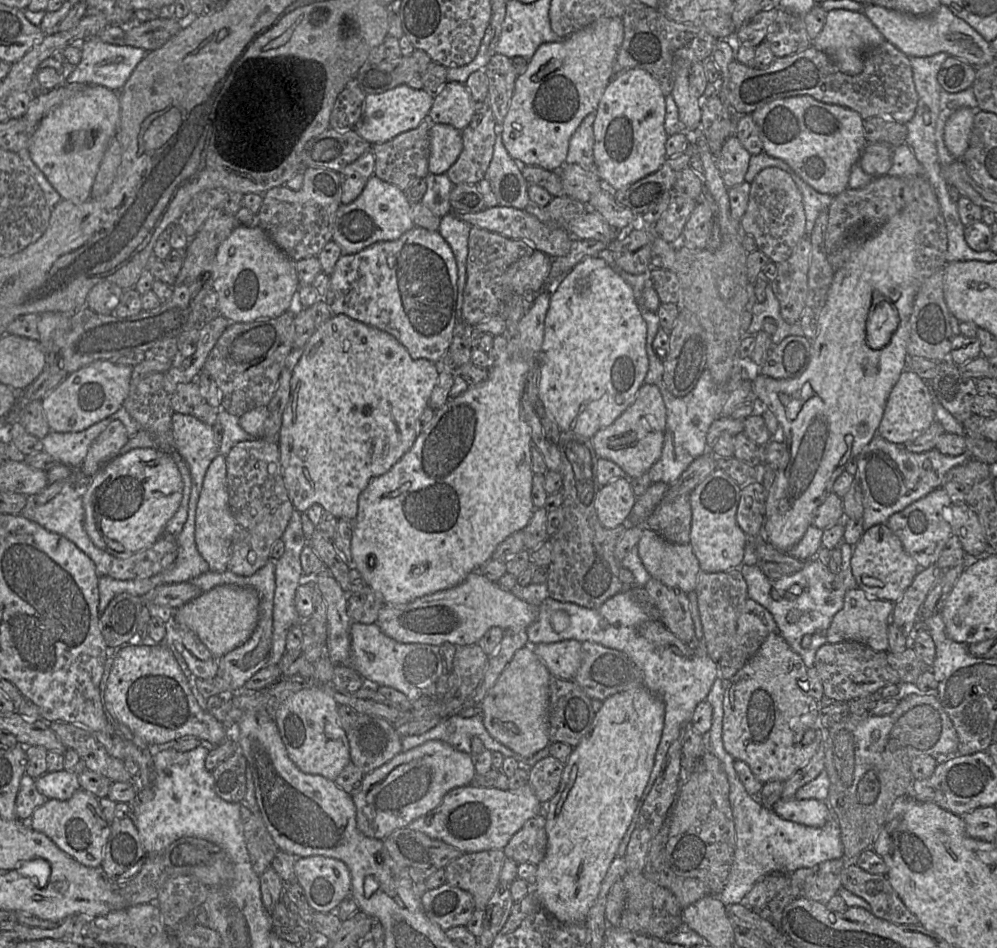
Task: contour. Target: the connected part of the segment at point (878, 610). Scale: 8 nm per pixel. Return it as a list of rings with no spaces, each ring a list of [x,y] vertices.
[[[859,588],[848,590],[844,596],[842,609],[834,615],[827,630],[827,643],[835,644],[843,641],[856,641],[869,646],[876,652],[888,652],[888,625],[891,622],[893,608],[893,602],[867,595]]]

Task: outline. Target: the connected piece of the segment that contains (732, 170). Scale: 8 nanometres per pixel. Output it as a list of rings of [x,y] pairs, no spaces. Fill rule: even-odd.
[[[735,135],[727,138],[716,155],[716,166],[727,188],[745,180],[751,154],[742,146]]]

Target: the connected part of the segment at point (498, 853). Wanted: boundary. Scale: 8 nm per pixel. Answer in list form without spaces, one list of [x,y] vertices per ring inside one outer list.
[[[502,849],[464,853],[445,867],[447,883],[471,893],[476,910],[486,910],[500,883],[505,858]]]

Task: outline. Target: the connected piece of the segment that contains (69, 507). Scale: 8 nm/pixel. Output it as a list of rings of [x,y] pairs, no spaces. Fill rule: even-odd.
[[[74,471],[72,477],[67,479],[61,491],[50,501],[43,505],[36,505],[33,497],[27,497],[27,503],[20,515],[42,526],[44,529],[64,536],[84,552],[94,563],[99,577],[107,576],[114,560],[114,556],[98,548],[91,541],[84,526],[83,489],[91,479]]]

